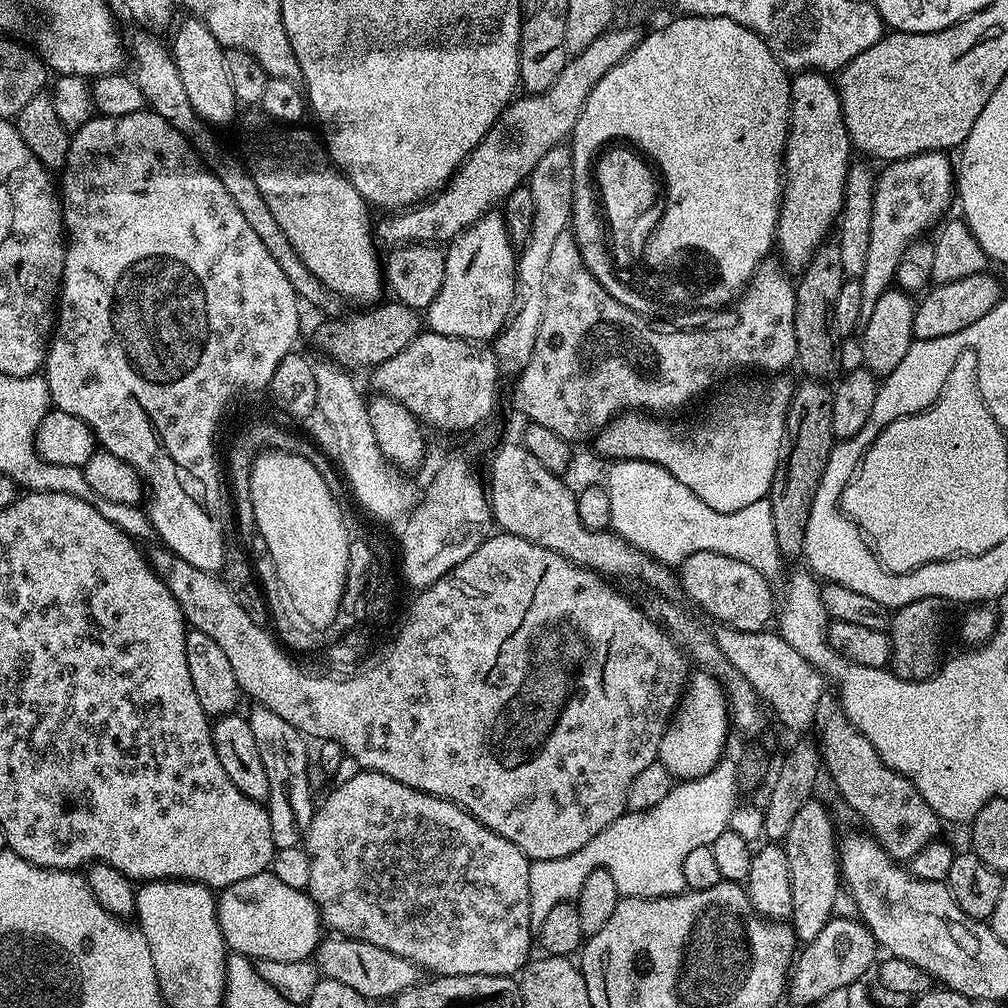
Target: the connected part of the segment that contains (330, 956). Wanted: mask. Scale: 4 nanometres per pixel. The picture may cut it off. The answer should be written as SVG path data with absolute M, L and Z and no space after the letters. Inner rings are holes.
M328 934L317 944L314 953L317 973L323 979L337 980L353 990L358 990L369 1002L394 998L407 988L414 987L421 979L421 969L406 958L398 958L390 950L382 950L382 946L374 946L370 942L351 940L348 936Z

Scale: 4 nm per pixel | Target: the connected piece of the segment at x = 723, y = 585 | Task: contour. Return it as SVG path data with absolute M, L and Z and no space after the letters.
M695 552L678 566L678 584L702 611L713 616L716 624L725 624L743 632L762 632L774 620L773 585L754 566L738 562L717 552Z

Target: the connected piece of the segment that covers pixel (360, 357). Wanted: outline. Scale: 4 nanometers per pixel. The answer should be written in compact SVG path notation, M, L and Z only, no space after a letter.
M395 302L377 303L369 307L365 316L345 318L328 318L316 328L316 344L323 355L336 364L349 370L365 368L371 370L376 365L386 362L386 358L394 358L394 354L410 346L414 338L422 330L422 316L417 309L407 308Z

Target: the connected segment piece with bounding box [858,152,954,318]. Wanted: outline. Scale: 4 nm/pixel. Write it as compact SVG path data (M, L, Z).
M923 152L905 160L893 160L879 169L876 178L876 189L872 199L872 217L870 218L870 250L866 250L866 270L858 277L862 286L861 317L867 318L874 310L874 302L893 283L896 267L906 246L913 240L919 240L925 235L927 228L935 229L945 219L948 207L954 204L954 164L942 152Z

